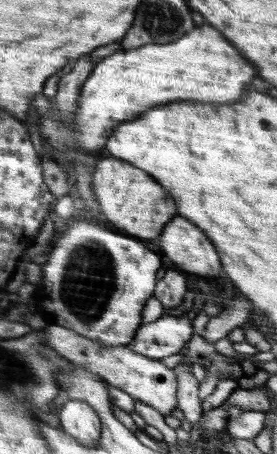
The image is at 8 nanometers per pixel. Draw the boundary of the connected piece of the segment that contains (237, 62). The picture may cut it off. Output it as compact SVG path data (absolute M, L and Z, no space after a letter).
M202 24L168 46L146 44L136 50L116 52L98 60L80 91L77 116L72 125L63 122L54 100L50 99L52 110L46 115L41 114L40 119L42 142L46 150L58 159L63 157L64 148L69 146L84 152L96 152L106 146L112 130L156 106L178 100L214 100L218 104L234 104L242 98L244 86L248 88L254 76L254 66L246 62L242 54L214 26Z

